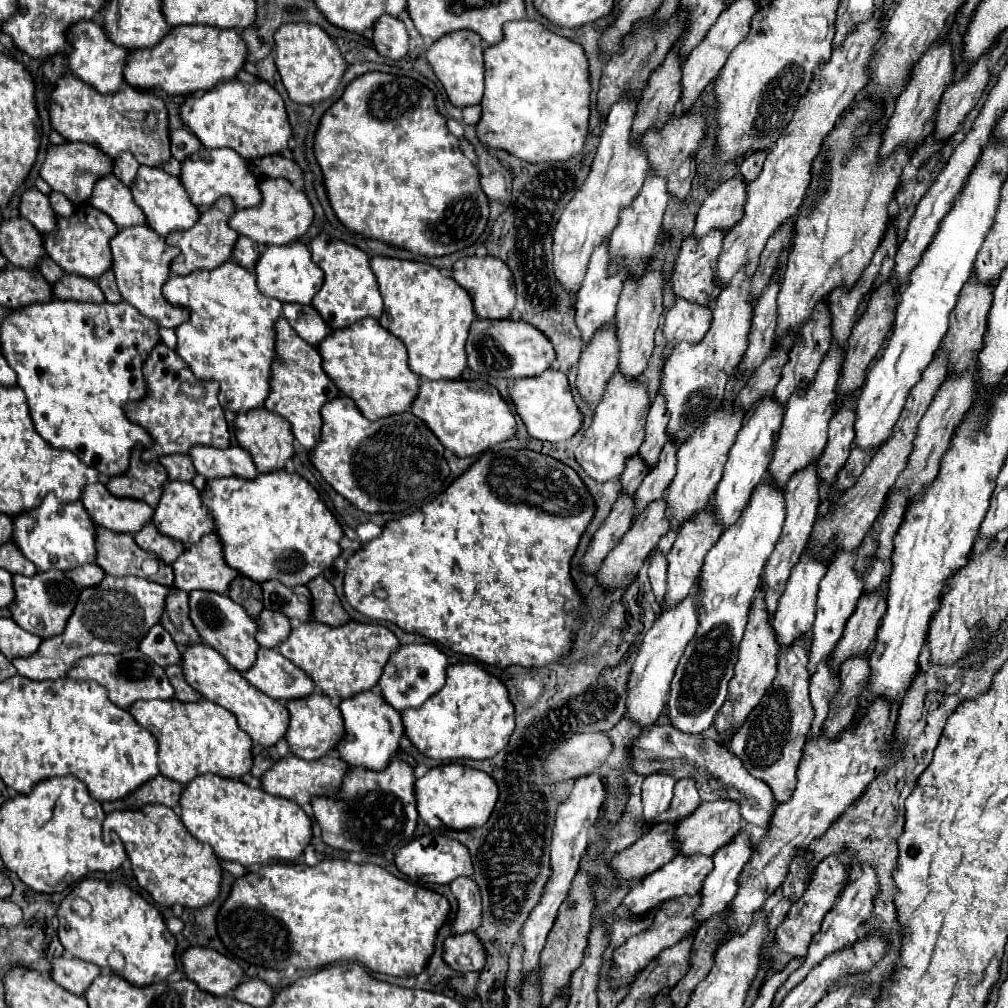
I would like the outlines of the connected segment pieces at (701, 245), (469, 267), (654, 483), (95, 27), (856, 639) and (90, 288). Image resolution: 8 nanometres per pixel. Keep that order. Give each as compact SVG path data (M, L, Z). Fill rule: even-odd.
M711 230L705 238L687 236L683 240L681 252L679 252L679 258L677 258L675 270L673 270L673 292L675 292L675 296L685 298L685 300L695 302L695 304L701 304L701 306L713 306L717 294L723 290L723 284L715 276L717 258L721 254L723 238L725 238L725 234L721 234L721 230Z
M469 256L469 258L457 260L453 266L453 278L471 294L477 316L487 318L487 320L503 320L503 318L511 316L511 310L515 306L511 276L513 274L511 274L509 266L505 266L505 262L501 262L499 258L493 258L493 256L485 256L485 258Z
M667 438L667 444L661 450L657 466L645 476L645 480L637 488L637 494L635 494L637 514L641 514L649 502L663 498L665 486L669 486L669 482L673 480L673 474L677 472L677 448L679 444L673 442L673 438Z
M77 22L69 30L69 40L73 44L73 52L69 54L69 66L77 78L99 90L101 94L115 94L123 88L123 66L129 58L131 50L125 50L125 46L117 46L105 38L105 30L101 30L99 22Z
M885 580L875 592L865 592L863 598L857 602L855 612L845 624L841 642L833 650L831 666L835 670L839 670L839 664L849 656L867 652L873 646L879 622L887 610L887 584L889 580Z
M65 274L61 282L53 286L53 294L59 300L75 300L75 302L93 302L103 304L105 296L95 280L77 276L77 274Z

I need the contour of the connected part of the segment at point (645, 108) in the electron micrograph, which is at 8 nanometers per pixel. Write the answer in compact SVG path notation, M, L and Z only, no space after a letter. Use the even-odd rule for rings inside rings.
M669 50L657 70L653 70L637 108L637 118L633 122L633 134L643 134L649 126L663 126L673 114L675 104L681 100L681 74L683 58L677 50Z

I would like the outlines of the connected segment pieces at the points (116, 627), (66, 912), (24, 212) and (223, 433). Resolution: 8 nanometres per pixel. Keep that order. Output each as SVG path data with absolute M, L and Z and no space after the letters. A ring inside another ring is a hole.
M105 576L101 584L81 590L73 616L69 618L61 636L43 640L33 656L15 658L13 666L29 680L57 680L65 678L69 670L85 656L121 654L123 650L135 650L149 634L149 630L161 622L161 610L165 610L165 598L171 592L177 592L173 584L161 586L143 578Z
M97 878L81 880L61 902L57 918L57 934L67 954L97 964L105 972L121 974L135 986L163 982L177 970L177 940L167 930L165 918L141 894L121 882L105 882Z
M27 190L21 198L21 216L29 220L41 234L53 232L57 228L57 214L51 208L51 202L39 190Z
M157 344L143 366L145 380L149 384L149 392L145 400L137 404L129 404L125 408L131 422L141 424L153 442L153 448L143 452L143 458L155 458L155 450L163 456L167 454L189 454L189 450L197 444L201 446L215 446L215 448L229 448L231 444L231 432L225 422L225 414L221 404L217 402L217 386L209 386L209 392L205 392L203 398L193 400L181 392L181 382L199 384L199 380L189 372L189 366L177 358L175 350L169 350L165 344Z

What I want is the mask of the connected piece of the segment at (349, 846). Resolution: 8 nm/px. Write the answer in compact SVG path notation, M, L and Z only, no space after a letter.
M393 758L383 772L351 768L341 794L337 794L335 798L313 800L313 812L317 824L321 826L323 842L347 852L369 850L373 854L395 852L405 846L413 838L419 822L415 806L417 798L413 794L415 780L417 778L413 768L399 758Z

